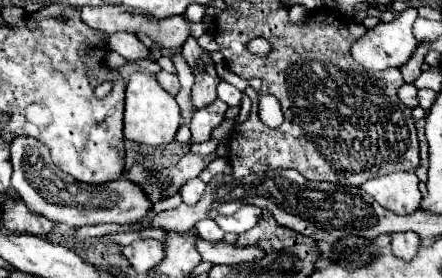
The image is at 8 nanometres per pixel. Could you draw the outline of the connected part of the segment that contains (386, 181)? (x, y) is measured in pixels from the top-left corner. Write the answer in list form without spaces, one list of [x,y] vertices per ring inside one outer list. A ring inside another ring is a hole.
[[[391,172],[367,180],[361,190],[371,194],[375,202],[395,214],[413,214],[419,206],[419,178],[415,172]]]

